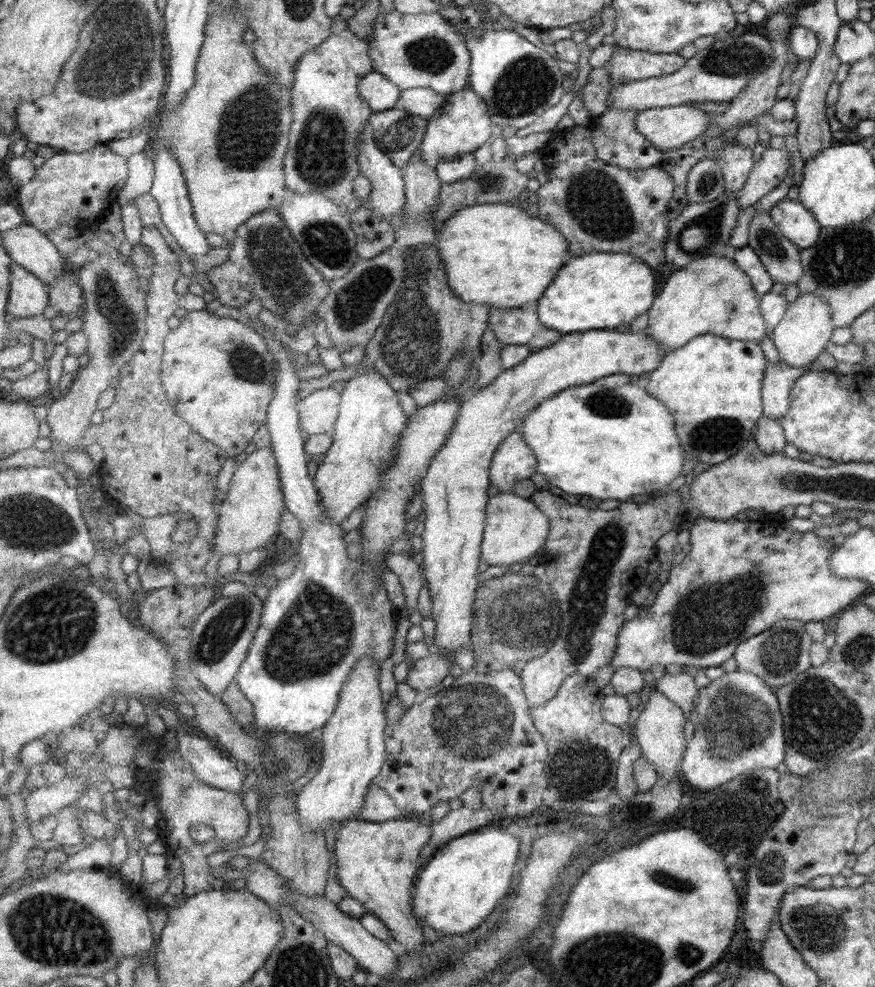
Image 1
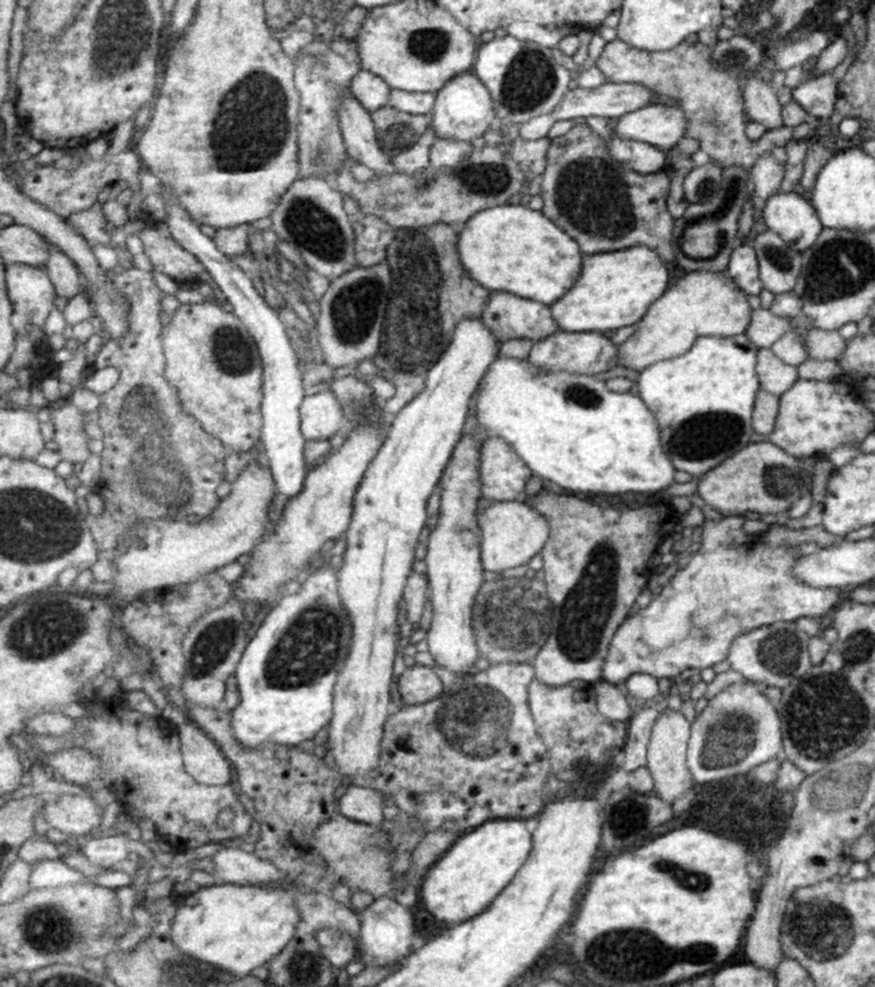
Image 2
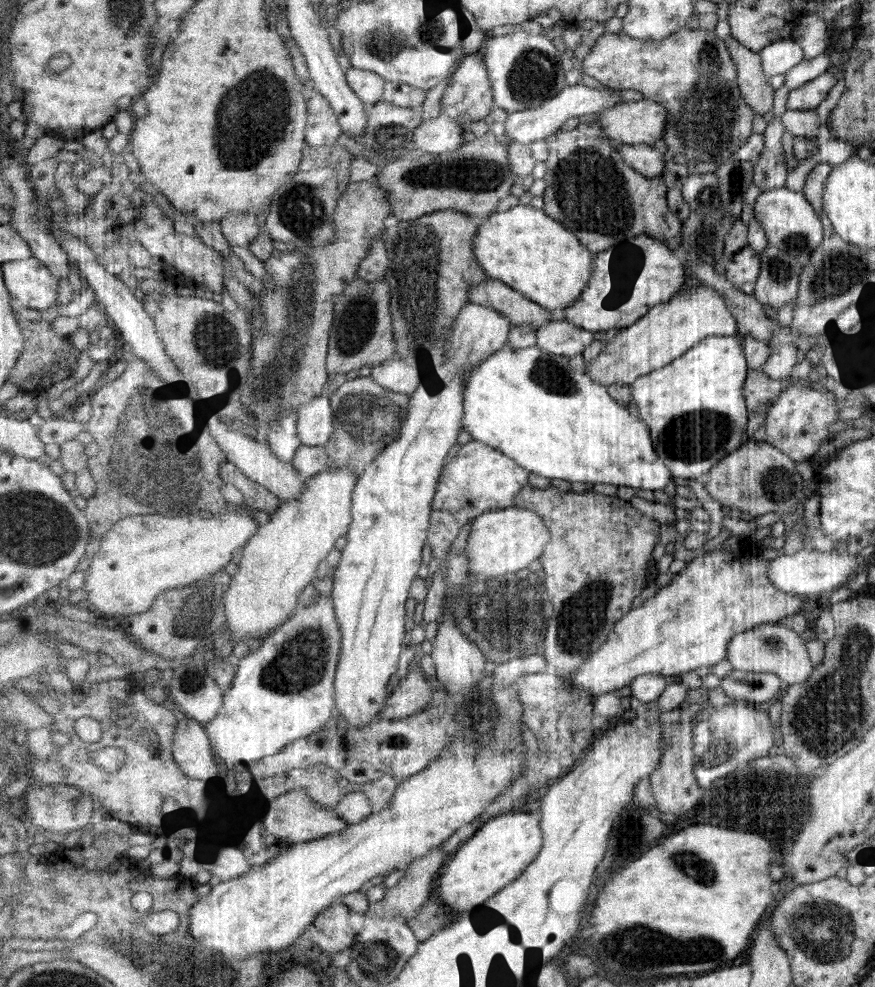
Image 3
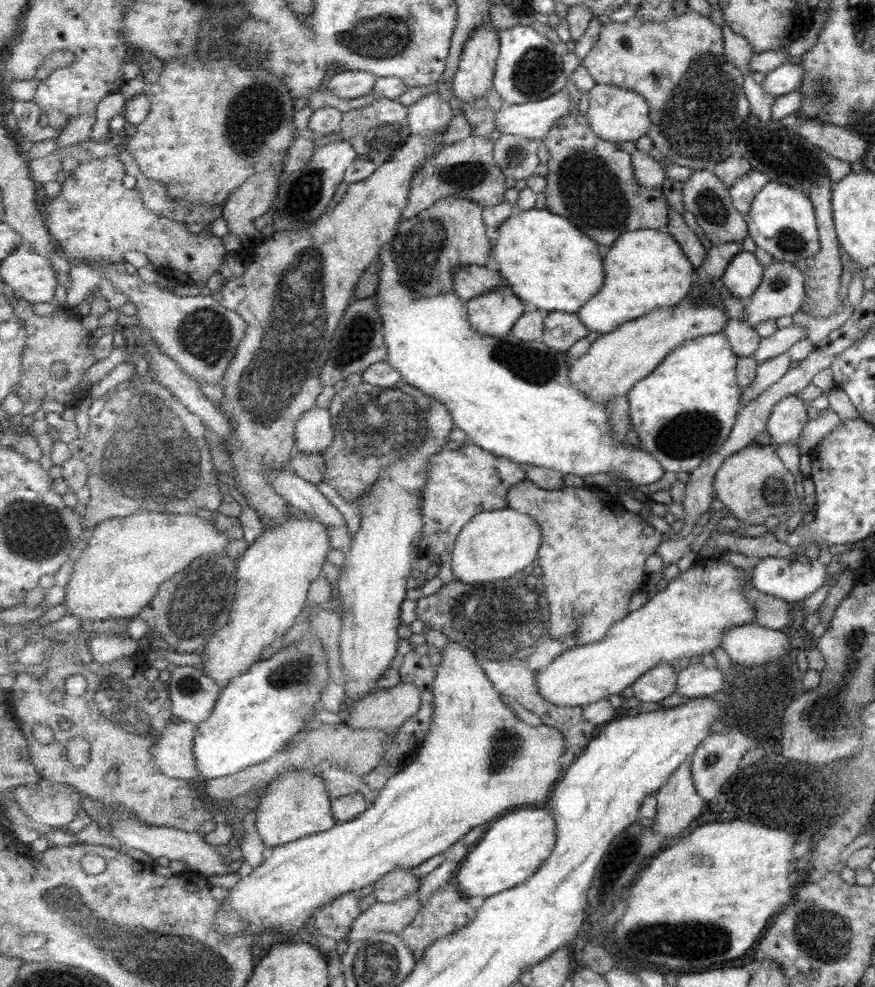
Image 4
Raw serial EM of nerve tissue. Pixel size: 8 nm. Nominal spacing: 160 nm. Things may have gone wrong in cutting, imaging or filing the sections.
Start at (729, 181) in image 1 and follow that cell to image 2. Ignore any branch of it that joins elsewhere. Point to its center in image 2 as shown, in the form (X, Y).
(711, 101)

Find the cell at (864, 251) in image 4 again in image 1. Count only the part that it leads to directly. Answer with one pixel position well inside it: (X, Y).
(840, 186)

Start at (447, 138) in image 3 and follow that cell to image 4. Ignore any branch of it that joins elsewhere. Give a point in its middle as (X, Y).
(430, 116)

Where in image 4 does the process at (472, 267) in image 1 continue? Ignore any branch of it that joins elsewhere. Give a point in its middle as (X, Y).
(549, 263)

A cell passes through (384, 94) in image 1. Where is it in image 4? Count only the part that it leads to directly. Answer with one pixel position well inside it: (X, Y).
(347, 85)

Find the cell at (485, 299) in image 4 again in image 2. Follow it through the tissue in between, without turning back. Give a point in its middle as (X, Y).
(391, 509)

